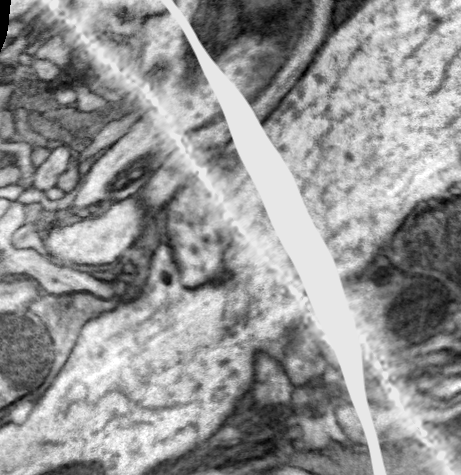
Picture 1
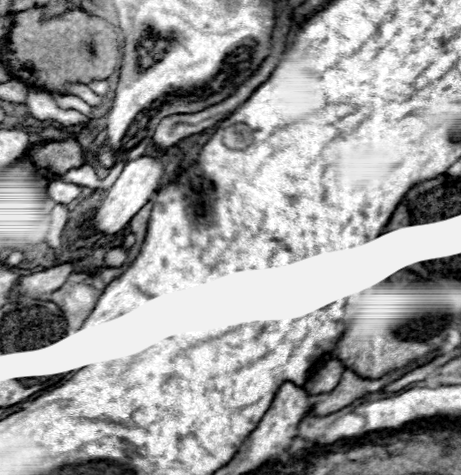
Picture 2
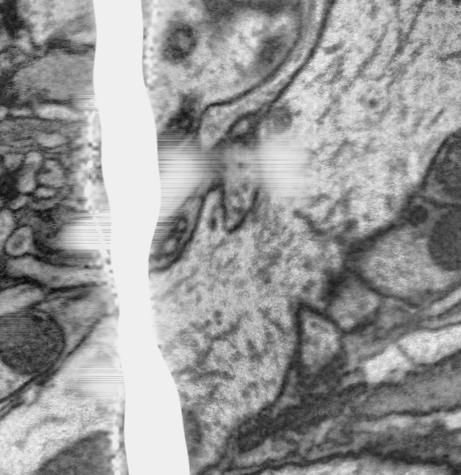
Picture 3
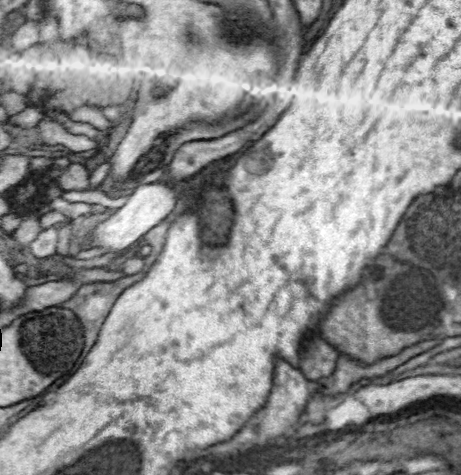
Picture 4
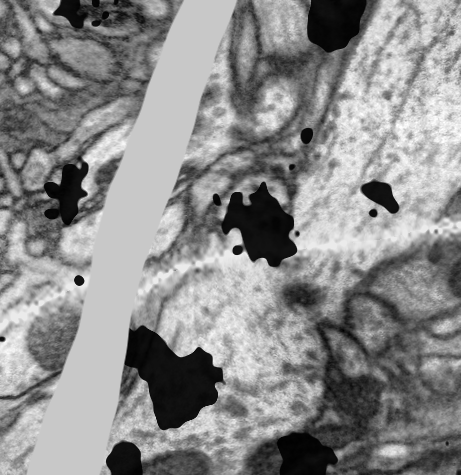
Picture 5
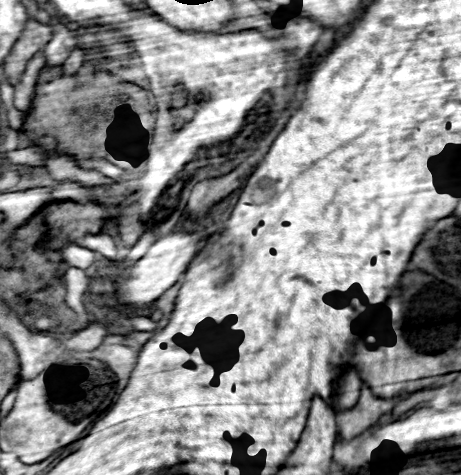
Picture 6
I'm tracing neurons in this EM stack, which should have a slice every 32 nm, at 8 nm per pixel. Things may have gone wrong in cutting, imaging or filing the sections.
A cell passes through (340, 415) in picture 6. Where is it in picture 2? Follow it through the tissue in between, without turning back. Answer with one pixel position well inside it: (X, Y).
(350, 389)

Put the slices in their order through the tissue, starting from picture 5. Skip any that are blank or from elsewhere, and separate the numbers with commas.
5, 1, 3, 4, 2, 6

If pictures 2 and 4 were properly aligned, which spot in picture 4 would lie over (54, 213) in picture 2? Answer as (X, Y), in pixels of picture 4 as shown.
(61, 227)

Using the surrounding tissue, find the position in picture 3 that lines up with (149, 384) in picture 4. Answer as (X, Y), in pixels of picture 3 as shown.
(192, 360)

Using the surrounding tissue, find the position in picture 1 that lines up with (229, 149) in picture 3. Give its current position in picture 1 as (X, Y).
(188, 201)

